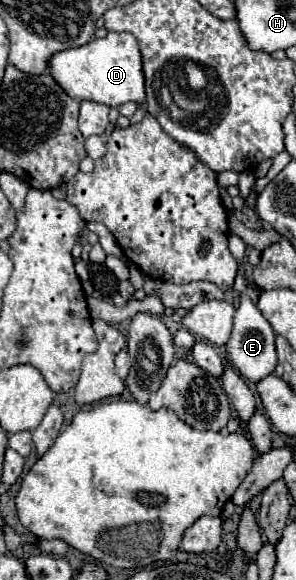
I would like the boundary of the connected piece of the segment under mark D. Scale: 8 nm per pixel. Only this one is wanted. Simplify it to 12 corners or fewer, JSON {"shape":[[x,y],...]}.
{"shape":[[108,32],[52,54],[52,78],[76,100],[144,104],[132,34]]}

